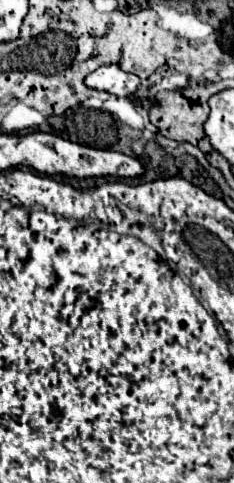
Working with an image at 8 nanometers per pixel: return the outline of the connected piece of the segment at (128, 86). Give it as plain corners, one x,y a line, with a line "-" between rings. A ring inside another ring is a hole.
106,65
106,67
100,67
94,73
90,73
84,79
84,83
92,89
104,89
116,97
128,97
136,91
140,81
136,75
120,71
118,65

